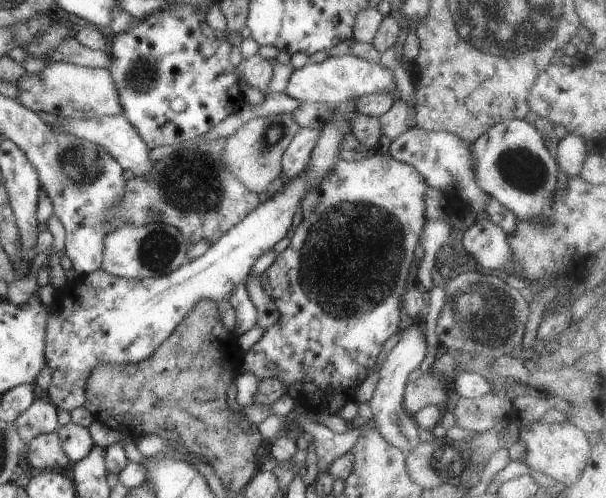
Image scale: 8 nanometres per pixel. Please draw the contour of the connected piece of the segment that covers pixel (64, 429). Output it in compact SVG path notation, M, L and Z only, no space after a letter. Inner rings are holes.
M69 422L66 425L59 425L56 435L68 461L73 463L81 461L92 450L90 433L84 427Z

